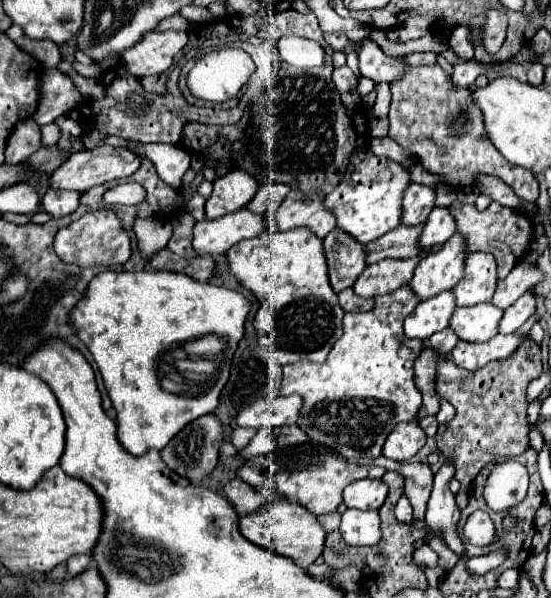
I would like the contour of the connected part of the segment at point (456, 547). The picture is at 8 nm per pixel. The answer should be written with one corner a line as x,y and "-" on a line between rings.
444,463
442,469
434,477
434,489
426,509
426,527
440,541
446,543
454,553
462,553
462,539
458,537
457,526
461,511
454,501
454,493
448,489
448,481
452,479
452,465

